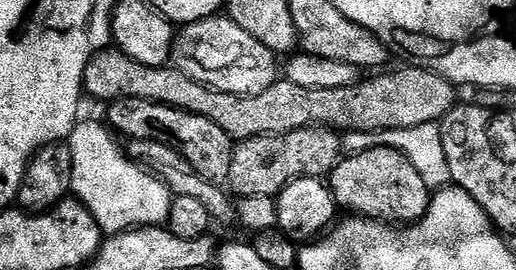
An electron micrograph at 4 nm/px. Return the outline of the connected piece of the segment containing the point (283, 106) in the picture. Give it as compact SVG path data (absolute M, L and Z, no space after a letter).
M109 47L88 61L84 72L84 93L103 103L133 97L173 105L218 123L218 127L222 127L222 131L226 131L236 143L271 133L289 133L307 125L326 125L352 133L379 133L381 129L409 129L431 121L439 123L458 104L457 86L437 73L435 68L420 68L424 69L396 69L393 73L380 71L348 87L329 89L298 87L298 83L277 79L258 95L234 95L198 83L175 67L146 67L146 63L138 63L138 59L130 59L130 55L120 49Z

